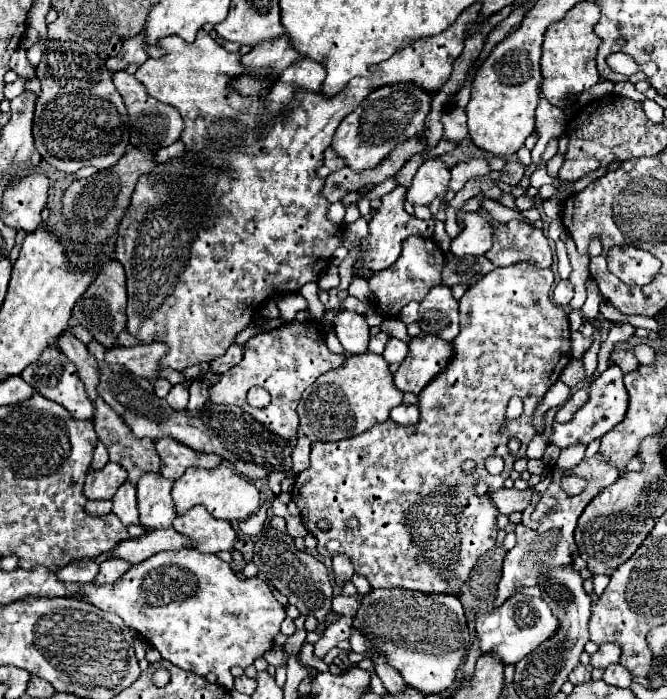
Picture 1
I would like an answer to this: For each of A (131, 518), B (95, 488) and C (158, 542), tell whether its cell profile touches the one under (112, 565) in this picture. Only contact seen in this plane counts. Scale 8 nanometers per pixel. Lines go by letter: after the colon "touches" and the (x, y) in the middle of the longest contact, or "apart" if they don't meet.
A: apart
B: apart
C: touches (123, 559)

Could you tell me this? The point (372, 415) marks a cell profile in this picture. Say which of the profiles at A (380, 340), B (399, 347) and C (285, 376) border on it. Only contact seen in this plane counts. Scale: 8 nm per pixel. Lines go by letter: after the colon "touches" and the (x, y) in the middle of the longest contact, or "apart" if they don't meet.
A: touches (373, 352)
B: touches (385, 358)
C: touches (312, 384)

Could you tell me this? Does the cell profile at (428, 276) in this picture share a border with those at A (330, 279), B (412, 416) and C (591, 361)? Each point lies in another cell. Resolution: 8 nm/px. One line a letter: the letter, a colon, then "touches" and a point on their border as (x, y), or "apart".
A: apart
B: apart
C: apart

